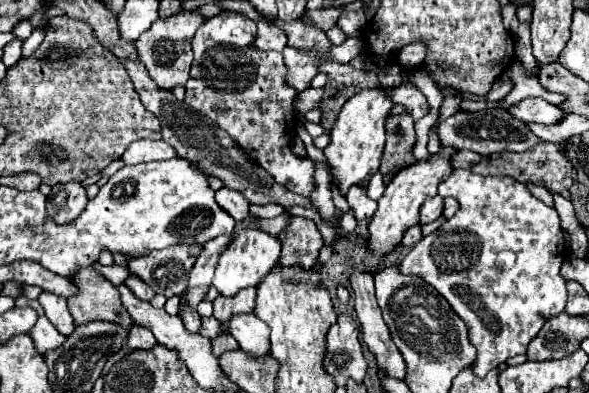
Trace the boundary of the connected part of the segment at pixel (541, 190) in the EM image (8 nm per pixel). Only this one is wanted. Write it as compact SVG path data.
M526 182L526 188L528 188L538 200L542 200L544 204L550 204L550 206L552 206L552 196L548 194L548 190L546 190L544 186L538 186L538 184L532 184L532 182Z

